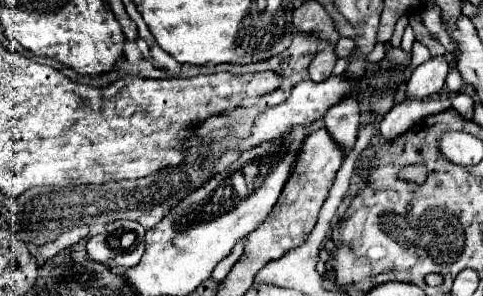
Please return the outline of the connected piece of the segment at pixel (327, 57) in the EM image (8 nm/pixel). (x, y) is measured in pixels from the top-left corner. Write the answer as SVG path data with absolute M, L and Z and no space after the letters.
M327 43L323 51L319 51L315 55L315 59L311 61L309 65L309 75L313 81L323 81L331 75L333 67L337 63L337 55L335 55L335 45L333 43Z

